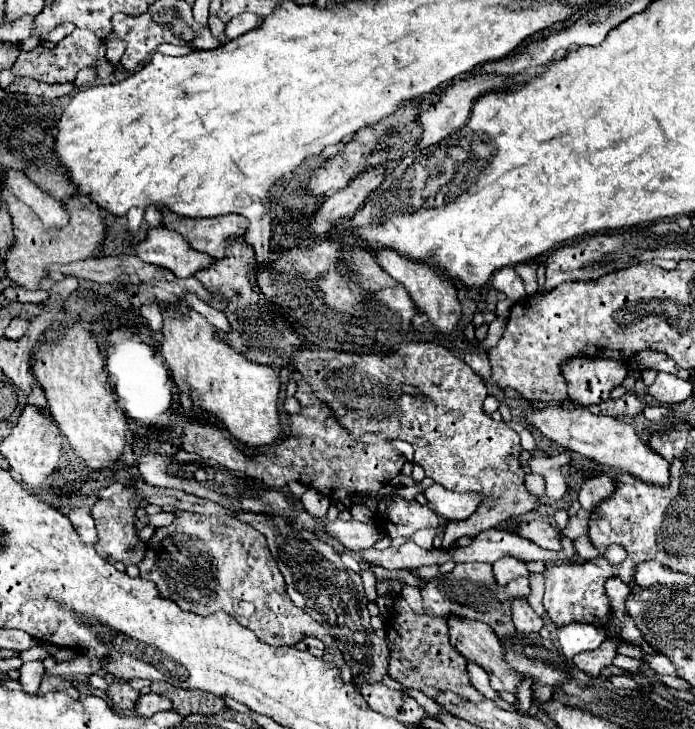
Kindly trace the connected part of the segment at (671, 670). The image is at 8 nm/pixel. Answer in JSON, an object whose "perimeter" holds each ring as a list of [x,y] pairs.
{"perimeter":[[[646,654],[646,656],[642,656],[642,662],[646,662],[658,674],[672,674],[672,676],[676,676],[674,664],[666,656],[662,656],[662,654],[654,654],[654,656]]]}

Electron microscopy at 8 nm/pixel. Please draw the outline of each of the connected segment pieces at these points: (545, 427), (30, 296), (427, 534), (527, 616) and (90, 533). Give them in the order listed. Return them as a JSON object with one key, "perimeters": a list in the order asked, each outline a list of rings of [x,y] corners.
{"perimeters":[[[[544,406],[544,408],[530,408],[524,412],[524,418],[546,438],[554,440],[556,444],[582,454],[588,460],[594,460],[596,464],[610,466],[616,472],[630,472],[632,476],[638,476],[640,480],[646,480],[650,484],[668,484],[668,468],[666,460],[658,456],[646,442],[640,440],[640,436],[634,432],[634,428],[618,418],[612,416],[598,416],[592,414],[588,408],[564,408],[564,406]]],[[[8,287],[4,290],[4,295],[7,298],[10,298],[15,301],[22,303],[41,303],[45,302],[48,299],[48,291],[38,290],[38,291],[29,291],[22,287]]],[[[440,525],[438,530],[418,530],[413,536],[412,540],[416,542],[419,547],[425,548],[426,550],[432,550],[433,540],[439,532],[444,530],[444,526]]],[[[514,598],[514,600],[510,600],[510,604],[512,604],[514,626],[520,634],[538,632],[544,626],[544,620],[530,608],[530,604],[524,598]]],[[[70,508],[66,512],[66,516],[70,518],[70,522],[74,524],[74,530],[78,532],[78,536],[86,544],[94,544],[96,542],[96,528],[94,528],[94,520],[92,520],[88,508]]]]}

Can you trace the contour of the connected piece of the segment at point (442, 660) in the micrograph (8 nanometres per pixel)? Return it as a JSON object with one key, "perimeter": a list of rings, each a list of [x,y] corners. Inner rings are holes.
{"perimeter":[[[400,596],[394,598],[394,612],[388,618],[388,648],[390,648],[390,666],[388,674],[400,682],[406,688],[422,690],[426,696],[438,696],[442,688],[456,692],[458,696],[466,700],[484,700],[480,692],[476,692],[468,680],[466,674],[466,658],[460,656],[458,650],[454,650],[448,642],[448,624],[444,618],[434,616],[420,616],[416,614],[406,600],[400,600]],[[402,658],[410,660],[414,664],[414,672],[408,672],[402,668]]]}

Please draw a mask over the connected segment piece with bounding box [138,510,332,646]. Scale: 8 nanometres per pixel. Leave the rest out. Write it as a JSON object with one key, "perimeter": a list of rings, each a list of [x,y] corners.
{"perimeter":[[[174,510],[174,516],[176,520],[170,526],[154,530],[152,538],[148,540],[146,556],[138,564],[140,576],[152,580],[162,592],[162,596],[174,600],[180,608],[198,612],[202,616],[208,616],[216,610],[224,610],[234,616],[238,624],[252,630],[258,640],[272,646],[292,646],[296,642],[302,642],[302,636],[320,638],[324,644],[332,642],[332,636],[304,610],[296,608],[288,598],[286,582],[280,574],[280,568],[266,546],[266,538],[258,530],[230,516],[202,516],[186,510]]]}

